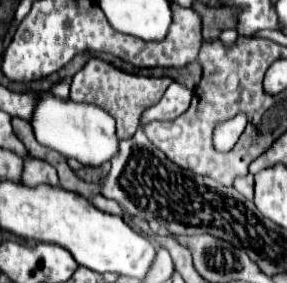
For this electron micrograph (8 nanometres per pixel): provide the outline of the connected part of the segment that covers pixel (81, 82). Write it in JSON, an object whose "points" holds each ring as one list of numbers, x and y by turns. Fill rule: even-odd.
{"points":[[90,59,72,79,70,85,70,97,78,103,92,103,98,105,100,109,104,109,106,113,110,113,116,119,116,133,120,139,124,137,132,137,134,131,138,129,140,123,140,115,144,109,148,109,150,105,158,103,158,99,162,99,166,87,172,83,170,77,138,77,138,75,130,75,124,73,120,69,116,69,110,63,104,63,100,59]]}

